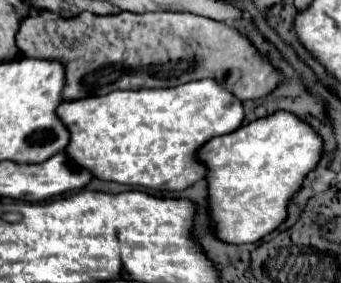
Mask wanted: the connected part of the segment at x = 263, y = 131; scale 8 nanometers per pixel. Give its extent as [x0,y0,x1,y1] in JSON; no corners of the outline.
[199,110,325,244]

